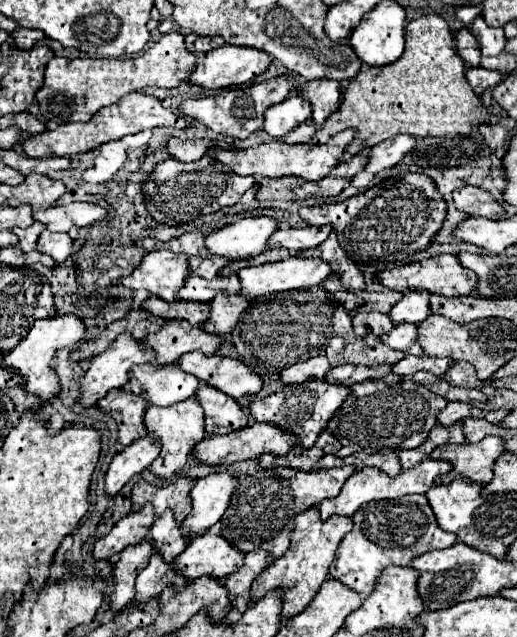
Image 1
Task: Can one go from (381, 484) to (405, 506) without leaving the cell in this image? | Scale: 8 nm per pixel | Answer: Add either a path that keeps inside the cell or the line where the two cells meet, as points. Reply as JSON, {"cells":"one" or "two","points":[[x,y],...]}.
{"cells":"two","points":[[353,516],[355,511],[359,510],[359,507],[370,502],[383,499],[398,499],[410,494],[425,494]]}

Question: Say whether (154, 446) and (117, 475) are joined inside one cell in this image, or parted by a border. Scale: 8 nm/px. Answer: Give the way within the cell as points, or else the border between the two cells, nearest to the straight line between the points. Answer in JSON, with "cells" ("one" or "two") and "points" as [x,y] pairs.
{"cells":"one","points":[[133,460]]}

